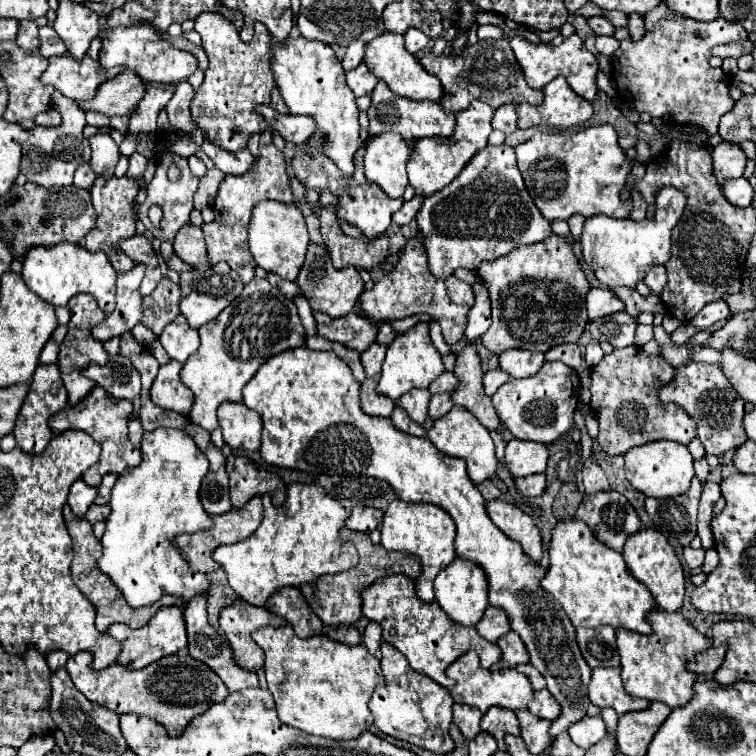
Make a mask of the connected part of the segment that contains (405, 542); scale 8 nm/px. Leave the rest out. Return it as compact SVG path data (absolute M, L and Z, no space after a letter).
M394 500L384 512L380 532L382 532L382 546L386 550L402 550L420 558L422 576L416 580L416 594L424 602L434 602L436 600L434 586L432 586L434 578L444 566L448 566L456 558L456 552L454 552L456 526L450 514L444 508L434 506L434 504L424 504L424 502L414 504L414 502Z

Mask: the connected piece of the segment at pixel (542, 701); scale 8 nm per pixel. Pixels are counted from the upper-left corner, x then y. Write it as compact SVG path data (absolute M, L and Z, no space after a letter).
M548 688L534 692L530 702L528 702L528 710L544 720L556 720L562 712L562 706L558 704L558 700L548 692Z

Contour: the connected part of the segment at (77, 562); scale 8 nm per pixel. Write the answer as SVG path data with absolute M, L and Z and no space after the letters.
M68 504L64 506L64 520L68 520L66 528L68 528L68 532L72 536L72 542L74 542L74 560L72 560L72 568L70 568L72 570L72 578L74 578L74 584L80 588L80 592L86 598L90 598L90 602L96 606L96 628L100 632L106 632L114 622L124 622L130 628L142 628L144 624L148 624L148 620L156 614L156 610L162 604L174 604L174 606L182 606L182 608L186 606L186 602L182 602L178 596L164 596L158 602L154 602L150 606L144 606L144 608L128 606L124 596L116 588L116 584L112 584L112 580L98 568L98 558L102 556L102 546L100 546L100 540L92 532L92 524L86 518L72 516Z

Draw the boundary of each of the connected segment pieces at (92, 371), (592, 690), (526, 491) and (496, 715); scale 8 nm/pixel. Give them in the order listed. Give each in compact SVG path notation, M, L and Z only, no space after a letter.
M110 356L106 366L90 364L84 372L98 386L102 386L114 398L126 398L134 404L134 418L140 412L140 374L134 370L132 362L120 356Z
M594 668L592 678L588 684L590 702L604 708L610 706L620 714L634 712L634 710L646 710L650 706L644 698L632 698L622 684L620 668Z
M534 474L534 476L524 476L524 478L516 478L516 488L520 494L536 498L542 496L546 492L546 476L544 474Z
M496 706L482 716L482 730L496 738L498 750L506 750L506 744L504 744L506 734L520 736L520 726L518 726L514 712L512 710L500 710Z

